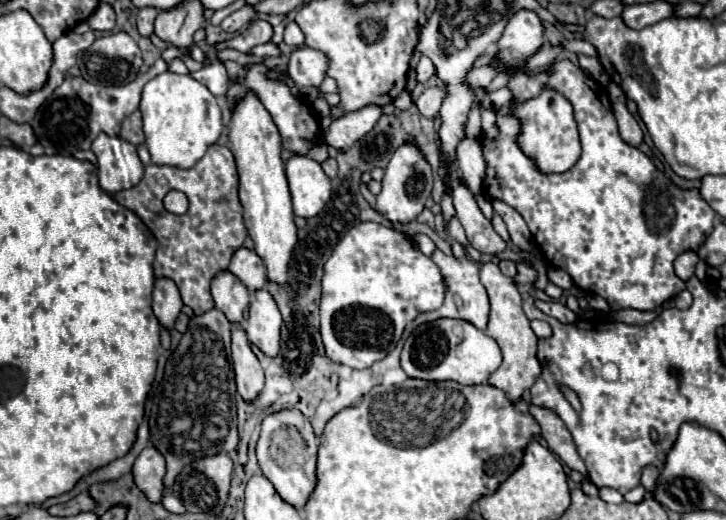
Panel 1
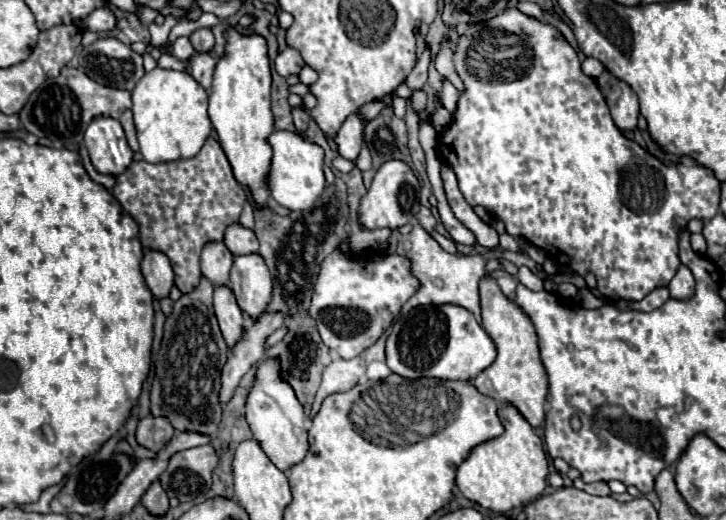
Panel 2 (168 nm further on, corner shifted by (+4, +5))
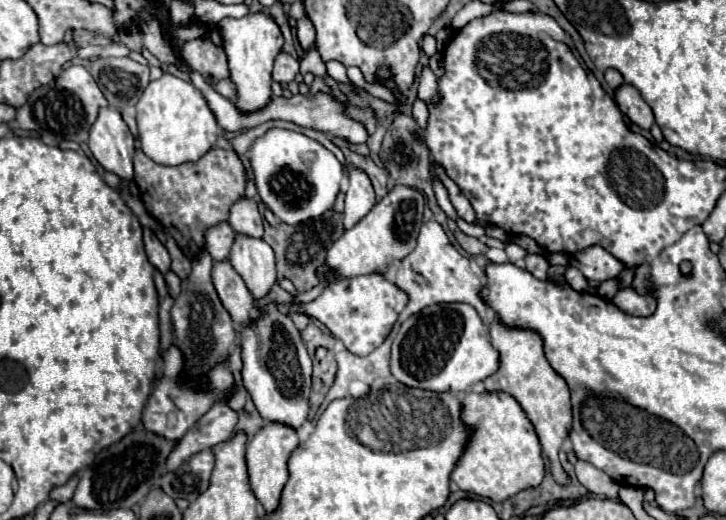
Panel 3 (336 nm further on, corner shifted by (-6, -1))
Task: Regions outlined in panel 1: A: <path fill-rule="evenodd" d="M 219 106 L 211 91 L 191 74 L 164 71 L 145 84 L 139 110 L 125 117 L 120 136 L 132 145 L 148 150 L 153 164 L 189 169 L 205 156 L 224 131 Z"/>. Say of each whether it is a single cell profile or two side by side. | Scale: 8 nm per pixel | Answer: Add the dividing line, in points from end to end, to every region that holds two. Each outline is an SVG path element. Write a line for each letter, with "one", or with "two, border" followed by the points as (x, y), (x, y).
A: two, border (139, 109), (144, 139), (143, 145)

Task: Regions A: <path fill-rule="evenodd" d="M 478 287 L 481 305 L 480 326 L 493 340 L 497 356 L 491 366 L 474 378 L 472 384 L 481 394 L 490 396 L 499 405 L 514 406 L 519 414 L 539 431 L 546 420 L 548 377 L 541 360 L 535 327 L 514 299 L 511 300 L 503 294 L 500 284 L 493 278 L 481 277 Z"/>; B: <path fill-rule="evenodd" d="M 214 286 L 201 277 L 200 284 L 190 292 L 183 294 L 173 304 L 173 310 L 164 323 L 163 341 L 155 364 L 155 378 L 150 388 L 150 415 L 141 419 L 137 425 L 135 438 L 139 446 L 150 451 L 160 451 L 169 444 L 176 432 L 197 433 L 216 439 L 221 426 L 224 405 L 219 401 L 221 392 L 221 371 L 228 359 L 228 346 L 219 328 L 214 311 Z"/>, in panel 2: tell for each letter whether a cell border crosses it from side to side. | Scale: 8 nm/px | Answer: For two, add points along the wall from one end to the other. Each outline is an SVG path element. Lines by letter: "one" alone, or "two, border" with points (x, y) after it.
A: one
B: two, border (150, 415), (164, 417), (176, 431)

